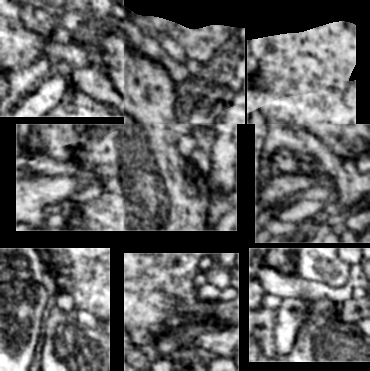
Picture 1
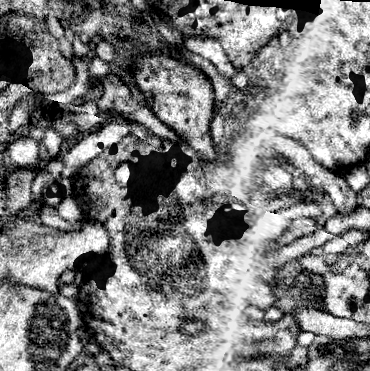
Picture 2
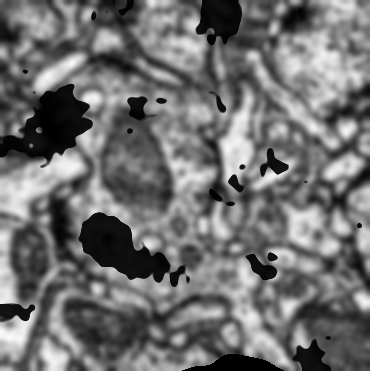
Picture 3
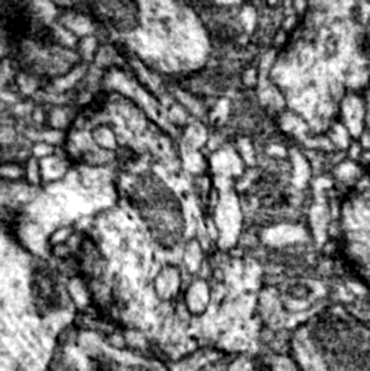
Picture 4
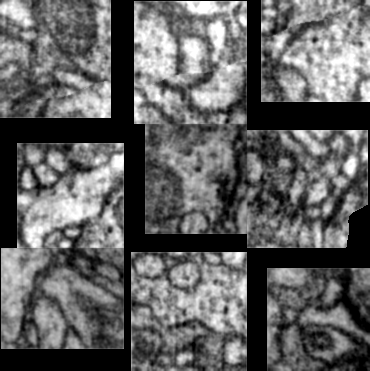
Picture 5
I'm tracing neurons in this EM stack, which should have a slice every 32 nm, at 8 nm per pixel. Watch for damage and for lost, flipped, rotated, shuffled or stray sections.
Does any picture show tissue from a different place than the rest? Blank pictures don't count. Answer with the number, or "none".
none

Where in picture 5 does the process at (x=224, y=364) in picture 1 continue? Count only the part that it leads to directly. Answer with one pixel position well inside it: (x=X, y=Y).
(x=235, y=352)

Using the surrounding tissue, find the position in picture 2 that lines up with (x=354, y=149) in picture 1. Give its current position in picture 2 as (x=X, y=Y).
(x=344, y=163)

